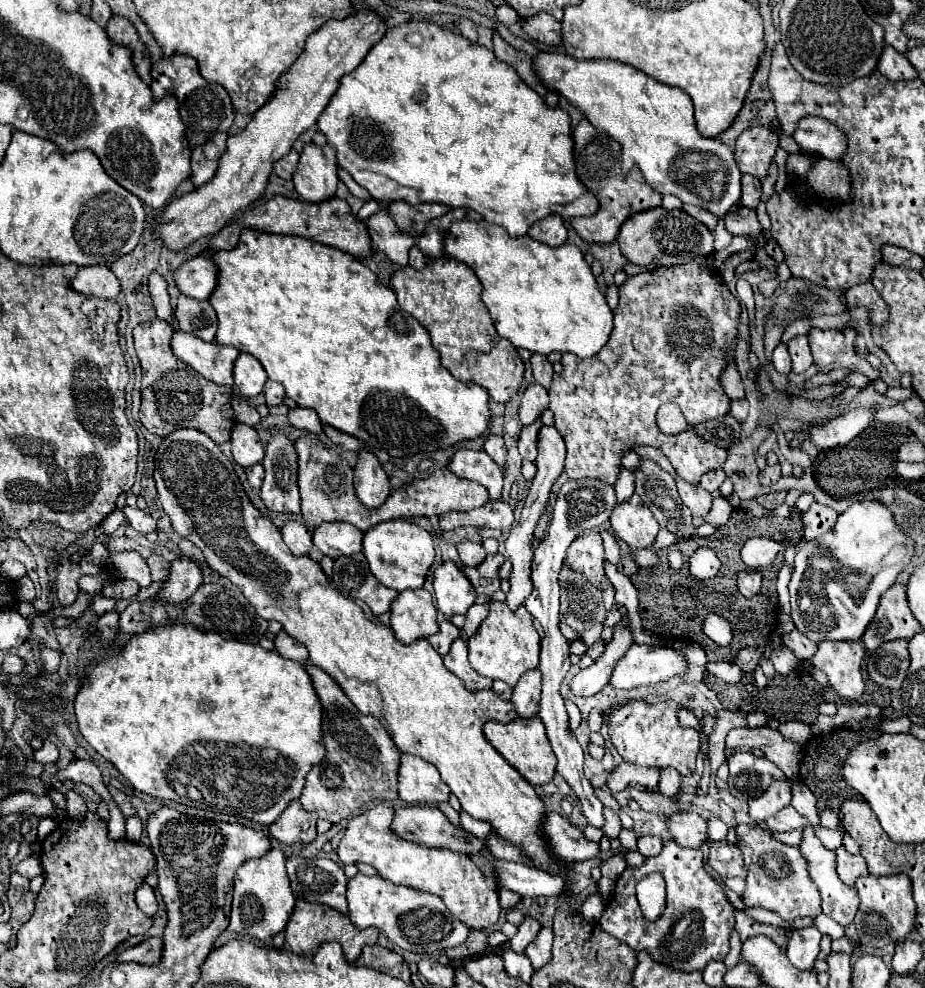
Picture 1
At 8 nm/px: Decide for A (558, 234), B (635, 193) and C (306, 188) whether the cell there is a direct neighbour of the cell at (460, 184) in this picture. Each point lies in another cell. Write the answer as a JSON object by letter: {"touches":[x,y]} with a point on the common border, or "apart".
{"A":{"touches":[547,216]},"B":{"touches":[581,183]},"C":{"touches":[335,153]}}

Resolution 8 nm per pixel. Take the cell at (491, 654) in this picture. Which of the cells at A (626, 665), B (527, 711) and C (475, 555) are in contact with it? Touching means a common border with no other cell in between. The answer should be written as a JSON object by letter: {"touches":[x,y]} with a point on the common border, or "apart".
{"A":"apart","B":{"touches":[523,676]},"C":"apart"}

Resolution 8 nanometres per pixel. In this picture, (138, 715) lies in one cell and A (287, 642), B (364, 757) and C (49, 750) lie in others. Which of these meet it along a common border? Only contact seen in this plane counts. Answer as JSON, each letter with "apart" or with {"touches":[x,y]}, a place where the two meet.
{"A":{"touches":[288,658]},"B":{"touches":[321,729]},"C":"apart"}

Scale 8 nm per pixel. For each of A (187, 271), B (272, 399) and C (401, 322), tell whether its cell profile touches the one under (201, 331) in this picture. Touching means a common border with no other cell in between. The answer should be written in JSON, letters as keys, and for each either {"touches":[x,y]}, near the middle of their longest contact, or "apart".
{"A":{"touches":[192,297]},"B":"apart","C":{"touches":[216,318]}}

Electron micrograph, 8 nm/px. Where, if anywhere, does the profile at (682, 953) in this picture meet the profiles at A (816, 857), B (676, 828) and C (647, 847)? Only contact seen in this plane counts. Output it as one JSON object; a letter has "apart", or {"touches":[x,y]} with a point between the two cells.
{"A":"apart","B":{"touches":[684,846]},"C":{"touches":[658,853]}}

